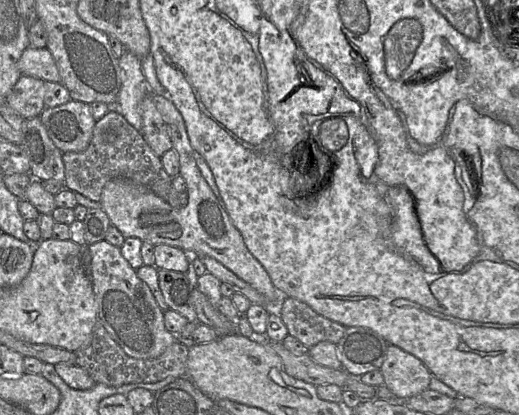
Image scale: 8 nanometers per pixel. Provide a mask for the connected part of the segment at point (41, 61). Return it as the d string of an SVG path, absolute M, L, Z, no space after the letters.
M28 47L17 62L21 75L39 78L43 81L61 83L58 67L47 48Z

